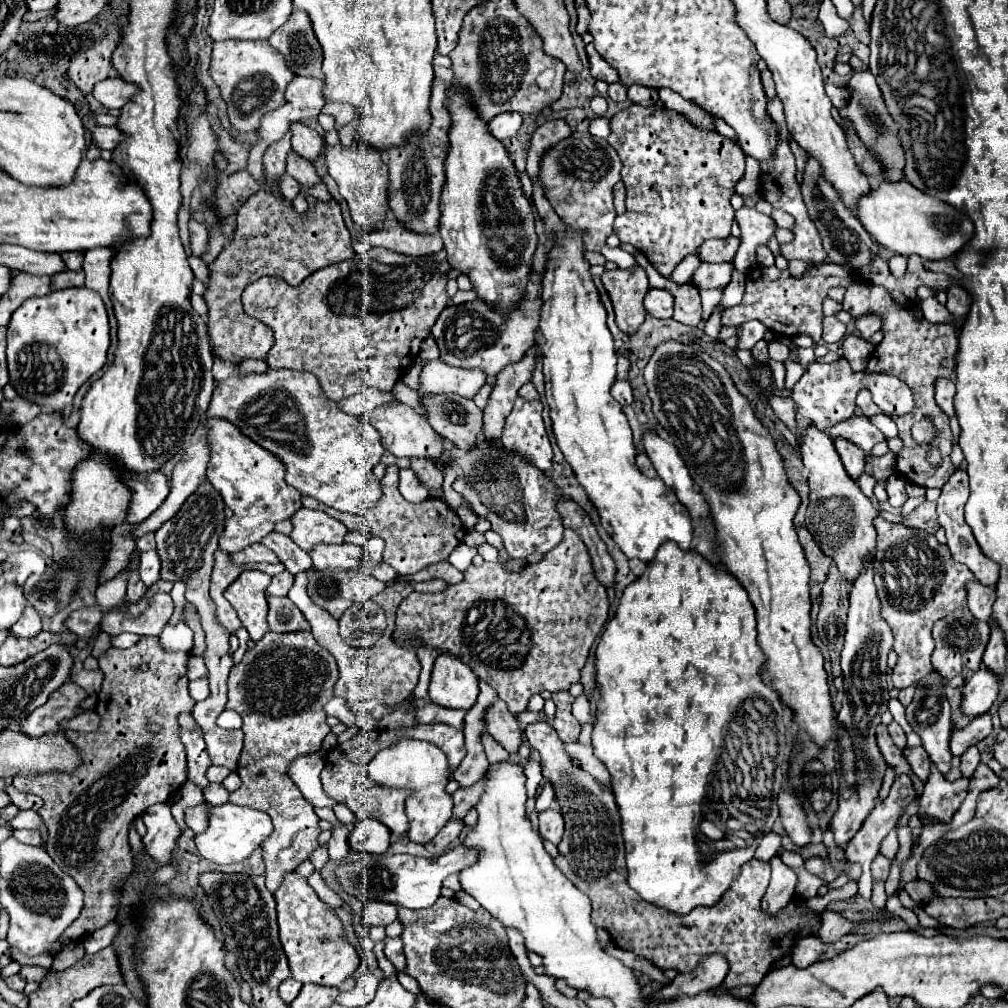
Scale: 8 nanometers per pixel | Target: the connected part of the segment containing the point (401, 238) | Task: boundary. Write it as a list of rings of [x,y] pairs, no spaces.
[[[393,214],[387,216],[387,222],[385,222],[385,226],[381,226],[381,230],[365,232],[363,238],[371,246],[383,246],[391,252],[401,252],[407,256],[425,256],[431,252],[439,252],[443,248],[439,234],[435,234],[435,236],[409,234],[409,230],[405,230],[403,226],[397,226]]]

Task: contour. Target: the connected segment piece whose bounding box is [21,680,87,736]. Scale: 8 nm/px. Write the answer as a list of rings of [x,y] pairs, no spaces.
[[[67,680],[65,686],[55,690],[45,706],[37,708],[25,722],[21,722],[21,732],[29,736],[43,736],[49,732],[63,732],[61,722],[73,720],[81,714],[81,702],[87,698],[87,692],[75,682]]]

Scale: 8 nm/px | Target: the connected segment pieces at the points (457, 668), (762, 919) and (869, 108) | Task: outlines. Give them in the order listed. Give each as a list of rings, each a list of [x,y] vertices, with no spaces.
[[[443,652],[433,666],[429,698],[431,702],[445,708],[471,710],[477,700],[479,686],[477,676],[465,666],[459,658],[453,658],[449,652]]]
[[[547,722],[529,724],[525,728],[525,736],[527,736],[529,744],[543,758],[543,762],[541,762],[543,776],[549,778],[549,782],[553,784],[557,802],[561,806],[561,814],[565,818],[565,838],[557,846],[559,848],[559,856],[555,858],[555,864],[583,894],[587,894],[591,898],[593,924],[599,926],[599,928],[605,928],[611,934],[615,946],[619,946],[623,950],[631,950],[637,956],[649,958],[661,970],[669,970],[671,968],[671,970],[677,970],[679,974],[693,972],[699,966],[699,962],[705,956],[709,956],[709,954],[721,954],[729,962],[729,972],[727,972],[727,976],[723,980],[723,988],[735,988],[735,986],[757,986],[763,980],[763,976],[771,970],[771,966],[775,962],[779,962],[781,958],[791,954],[793,942],[797,940],[801,930],[809,930],[811,934],[819,932],[819,928],[821,928],[819,918],[815,916],[815,912],[805,912],[803,902],[799,898],[793,898],[775,916],[767,916],[761,910],[761,898],[763,898],[763,894],[767,890],[769,870],[771,868],[769,868],[767,862],[759,862],[759,860],[753,860],[753,864],[751,862],[743,864],[741,872],[737,874],[737,878],[733,878],[731,888],[713,906],[697,906],[689,914],[681,916],[681,914],[669,912],[665,908],[653,906],[651,902],[645,902],[627,884],[625,846],[623,846],[623,836],[621,836],[621,816],[619,816],[619,808],[617,808],[613,790],[603,786],[603,784],[599,784],[593,776],[589,776],[583,770],[579,770],[579,774],[573,774],[571,758],[565,754],[563,742],[557,738],[557,732],[551,728],[551,724],[547,724]]]
[[[869,70],[855,72],[849,80],[849,88],[851,88],[851,102],[839,112],[841,118],[849,118],[855,124],[855,130],[861,136],[861,140],[881,158],[881,162],[885,164],[885,170],[889,174],[887,180],[901,180],[905,158],[903,158],[903,150],[899,146],[899,138],[897,138],[897,124],[893,122],[893,118],[889,116],[889,112],[883,104],[881,90],[877,88],[875,76]]]

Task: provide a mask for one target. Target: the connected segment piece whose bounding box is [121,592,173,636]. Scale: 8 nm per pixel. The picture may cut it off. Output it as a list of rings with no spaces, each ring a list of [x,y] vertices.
[[[155,594],[149,610],[139,616],[139,618],[123,618],[121,620],[121,630],[123,632],[135,632],[143,636],[157,636],[161,628],[165,626],[167,618],[173,614],[173,600],[169,594]]]

